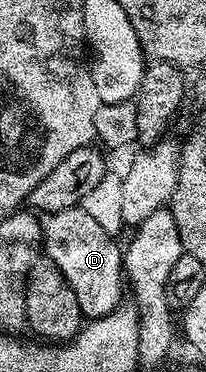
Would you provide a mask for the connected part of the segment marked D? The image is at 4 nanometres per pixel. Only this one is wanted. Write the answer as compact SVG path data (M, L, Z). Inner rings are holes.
M82 205L48 214L43 224L42 250L57 265L73 293L77 293L77 301L88 320L105 317L120 306L123 287L125 291L124 252L115 242L116 236L105 233Z

